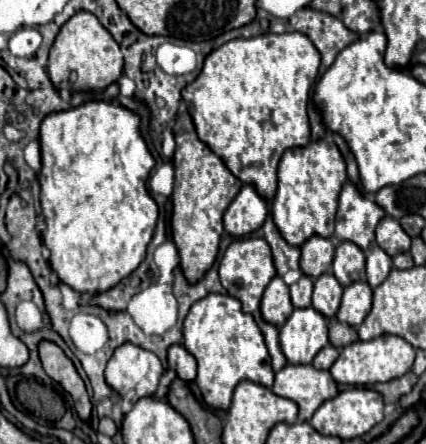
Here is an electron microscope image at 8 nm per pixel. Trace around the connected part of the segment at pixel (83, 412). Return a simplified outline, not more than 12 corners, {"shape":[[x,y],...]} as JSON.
{"shape":[[51,341],[39,343],[45,373],[91,423],[91,401],[75,365]]}

